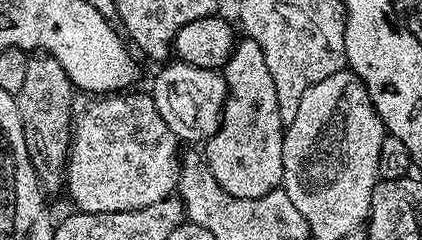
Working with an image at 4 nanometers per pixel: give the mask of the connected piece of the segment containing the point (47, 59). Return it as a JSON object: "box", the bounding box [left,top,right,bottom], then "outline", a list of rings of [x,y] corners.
{"box":[16,54,74,194],"outline":[[[32,54],[28,57],[26,78],[22,90],[18,90],[16,105],[18,118],[22,118],[22,134],[26,138],[26,150],[34,166],[36,183],[45,194],[52,194],[65,187],[68,170],[68,153],[72,151],[74,89],[66,70],[62,70],[58,58],[51,54]]]}

